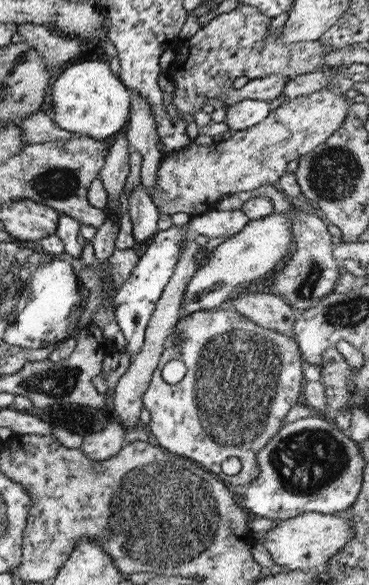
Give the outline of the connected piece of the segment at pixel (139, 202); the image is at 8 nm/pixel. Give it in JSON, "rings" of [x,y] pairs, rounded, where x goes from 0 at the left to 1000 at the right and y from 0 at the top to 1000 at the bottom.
{"rings":[[[385,316],[350,332],[350,371],[358,385],[358,403],[379,427],[423,400],[428,357],[407,342],[404,332]]]}

